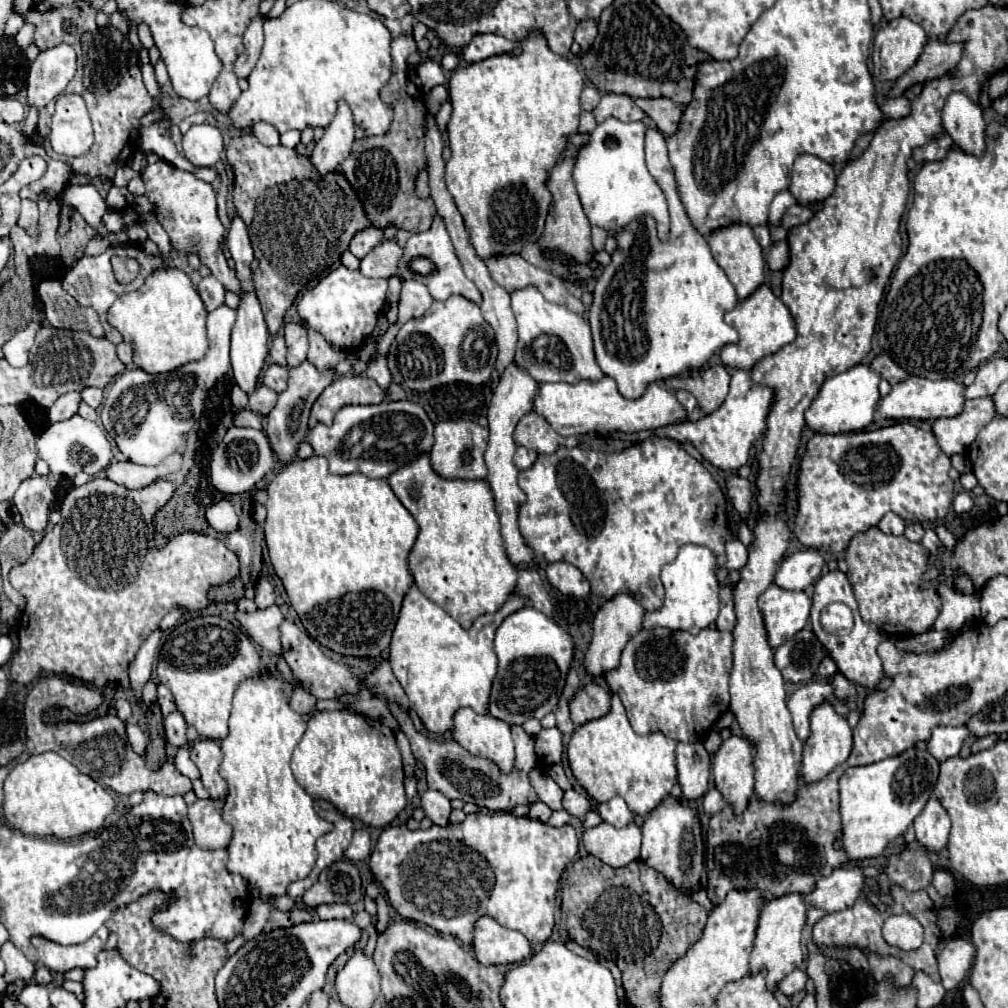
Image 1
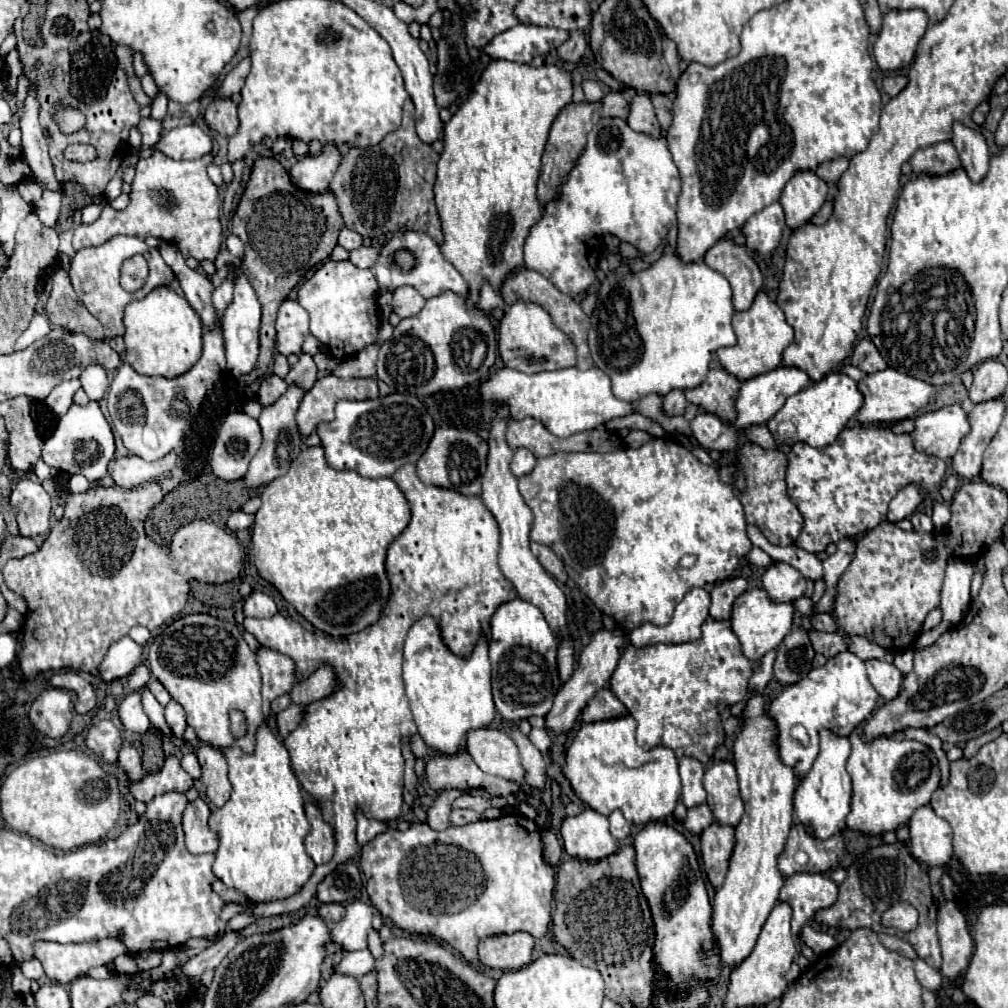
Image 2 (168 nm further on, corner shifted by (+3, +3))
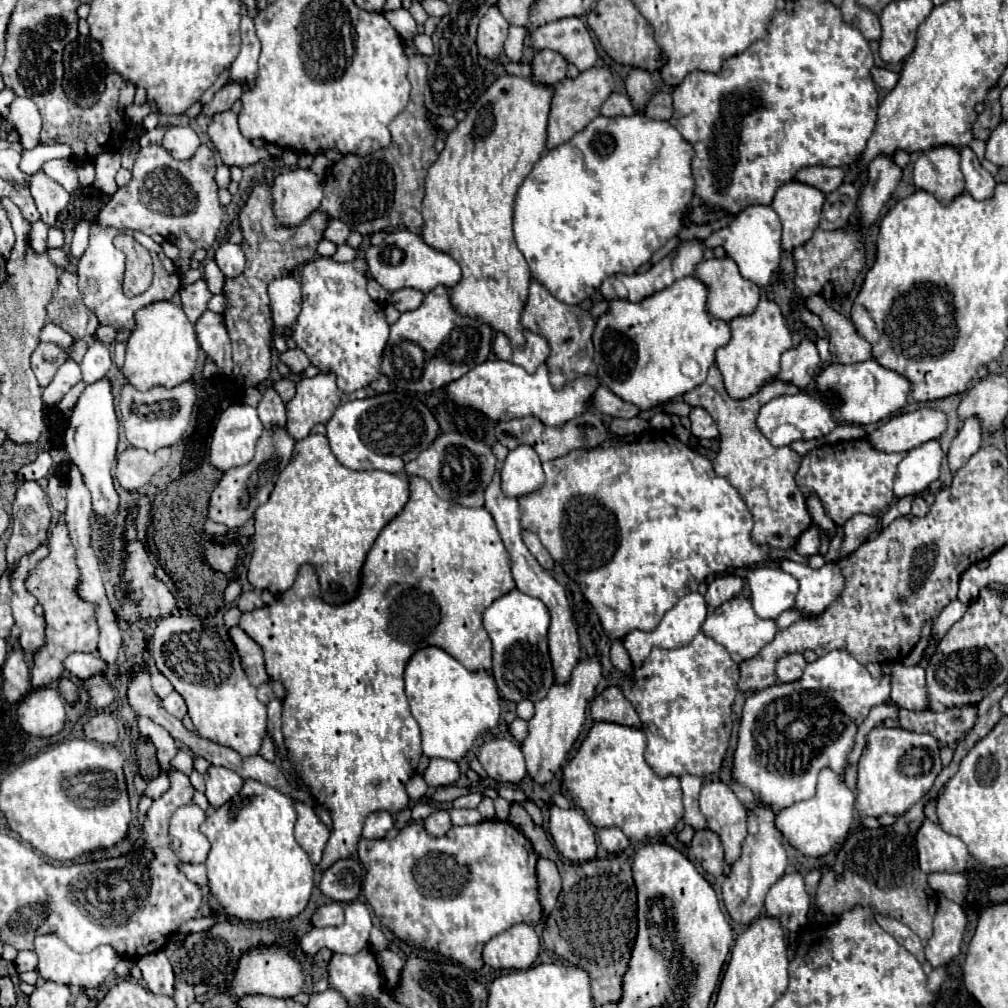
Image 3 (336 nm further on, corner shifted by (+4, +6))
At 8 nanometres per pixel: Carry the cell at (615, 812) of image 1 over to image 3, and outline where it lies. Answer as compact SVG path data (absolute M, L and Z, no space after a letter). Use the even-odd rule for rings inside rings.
M616 826L598 828L596 832L598 832L598 838L600 838L600 844L602 844L608 852L612 852L612 854L624 852L624 850L628 848L628 844L630 844L630 840L626 838L626 834L624 834L620 828L616 828Z

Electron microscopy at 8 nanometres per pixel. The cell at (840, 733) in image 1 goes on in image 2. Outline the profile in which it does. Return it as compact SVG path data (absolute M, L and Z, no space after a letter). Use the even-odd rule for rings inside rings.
M821 731L821 751L811 767L811 771L805 775L803 781L799 781L795 795L793 795L793 815L795 815L795 823L803 825L805 831L809 831L809 835L813 835L815 839L829 839L831 835L839 833L845 829L845 817L851 811L851 777L845 769L847 757L851 753L851 743L847 737L839 737L831 731Z

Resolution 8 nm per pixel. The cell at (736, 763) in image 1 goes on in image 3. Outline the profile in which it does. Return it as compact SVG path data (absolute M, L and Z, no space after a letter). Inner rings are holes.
M712 778L702 784L700 810L706 816L708 828L722 840L726 864L732 864L740 856L740 844L748 834L746 808L724 780Z

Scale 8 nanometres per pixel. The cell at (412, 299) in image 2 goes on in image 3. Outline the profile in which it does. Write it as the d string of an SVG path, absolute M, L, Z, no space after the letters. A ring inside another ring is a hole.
M400 288L392 294L392 306L398 312L408 312L408 310L416 310L424 300L424 294L420 290L414 288Z

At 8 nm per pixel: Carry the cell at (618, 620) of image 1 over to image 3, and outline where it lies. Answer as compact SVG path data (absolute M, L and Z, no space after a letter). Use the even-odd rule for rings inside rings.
M592 656L588 660L582 660L574 670L568 682L554 684L544 700L536 704L536 714L528 722L528 738L522 742L522 752L526 758L528 774L538 782L544 784L552 780L554 772L562 766L566 760L572 744L582 732L584 726L584 712L590 700L596 694L596 686L602 678L602 664L600 656Z

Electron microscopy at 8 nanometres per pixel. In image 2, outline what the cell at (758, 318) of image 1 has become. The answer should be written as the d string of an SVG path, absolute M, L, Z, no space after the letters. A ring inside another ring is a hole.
M763 291L755 297L749 311L737 311L733 315L733 331L737 335L737 345L719 349L717 357L721 367L739 381L747 381L751 377L777 369L781 365L785 347L793 341L793 329L787 325L783 311Z

